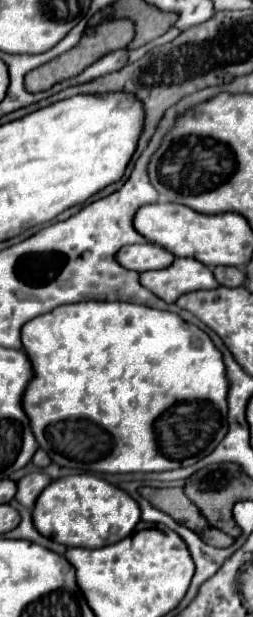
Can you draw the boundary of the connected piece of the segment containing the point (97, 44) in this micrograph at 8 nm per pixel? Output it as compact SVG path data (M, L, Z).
M115 18L115 20L105 20L101 22L99 26L91 26L85 30L81 42L67 50L65 54L57 56L55 60L31 70L27 76L25 76L25 88L27 92L41 92L41 90L49 90L53 84L65 80L65 78L71 78L71 76L77 76L81 74L87 66L91 66L95 60L99 60L101 56L105 56L107 52L111 50L119 50L119 48L127 48L129 42L133 40L135 36L135 24L129 20L129 18Z

